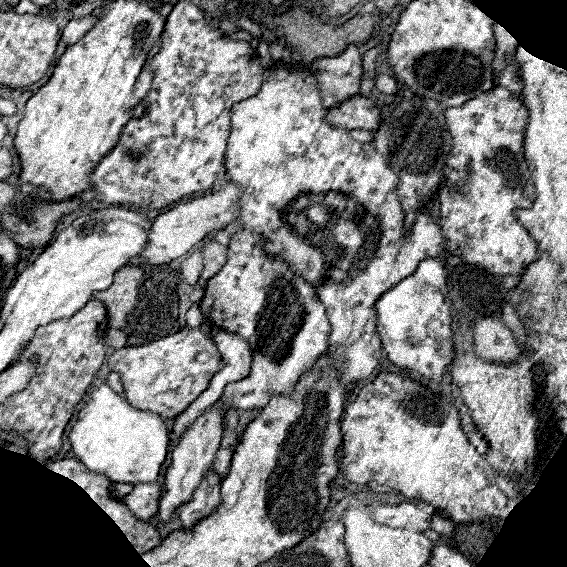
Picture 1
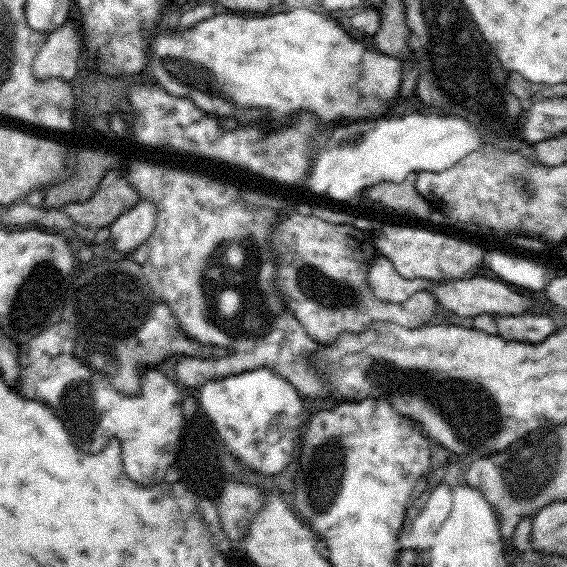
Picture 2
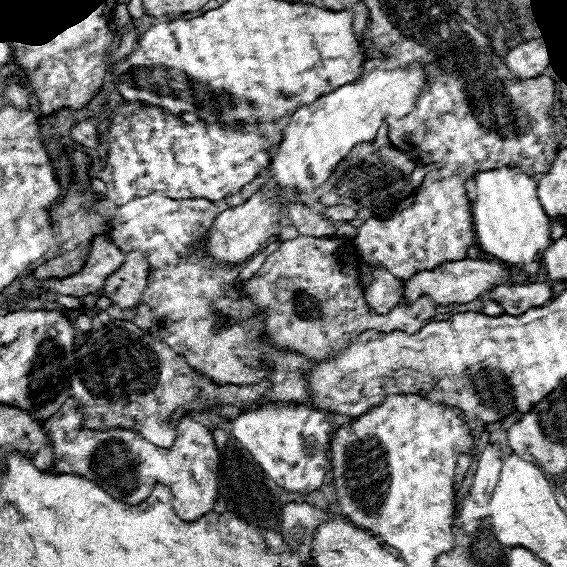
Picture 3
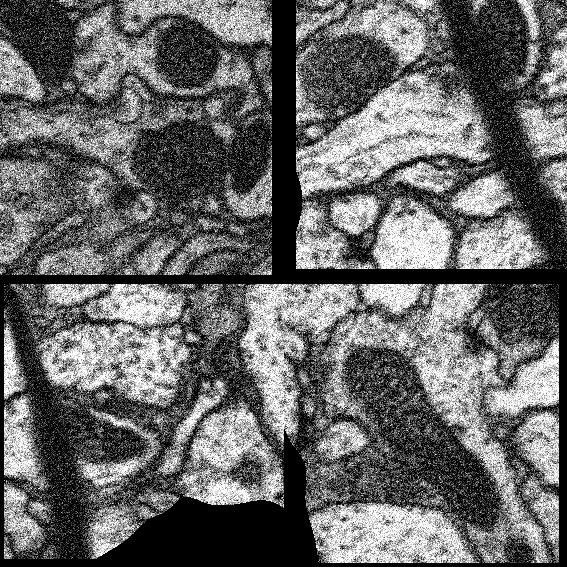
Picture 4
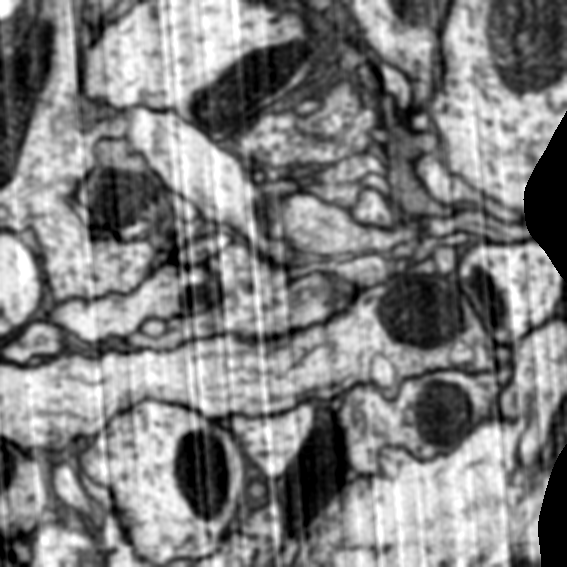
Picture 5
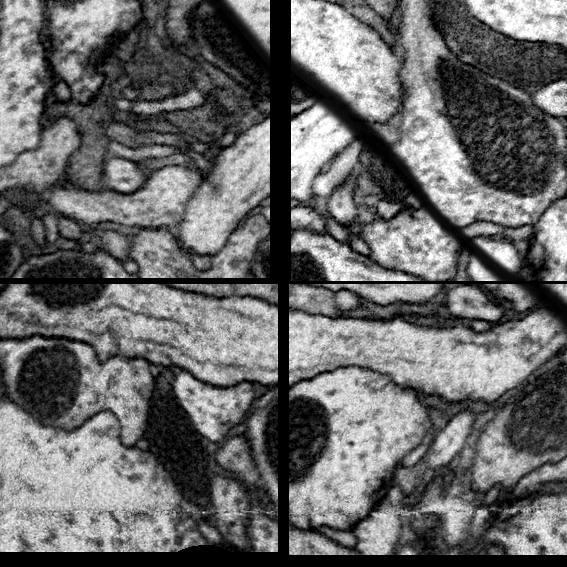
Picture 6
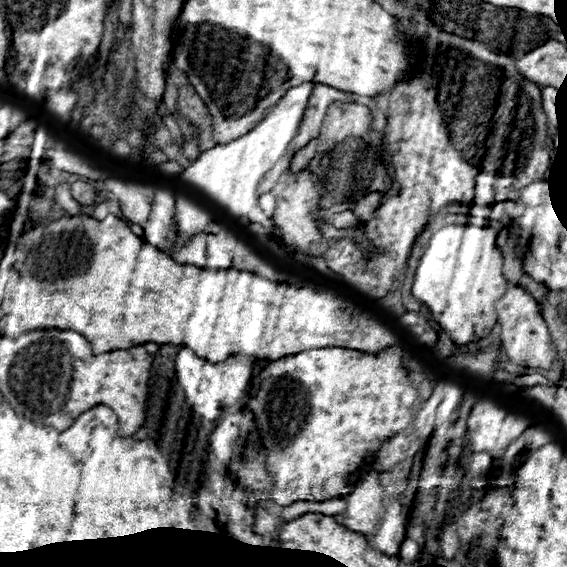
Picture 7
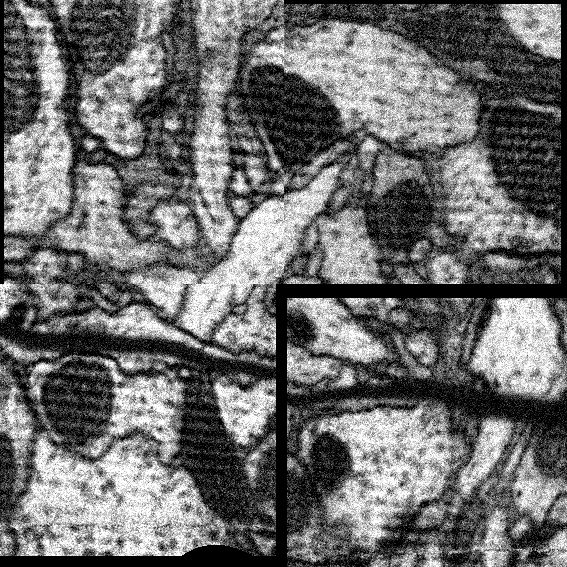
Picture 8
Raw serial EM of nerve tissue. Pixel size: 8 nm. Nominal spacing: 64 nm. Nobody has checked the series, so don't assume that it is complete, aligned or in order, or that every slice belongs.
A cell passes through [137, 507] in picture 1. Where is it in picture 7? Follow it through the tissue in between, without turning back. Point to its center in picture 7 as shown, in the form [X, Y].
[522, 331]

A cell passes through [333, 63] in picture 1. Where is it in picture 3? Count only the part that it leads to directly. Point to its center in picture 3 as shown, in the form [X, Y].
[105, 259]

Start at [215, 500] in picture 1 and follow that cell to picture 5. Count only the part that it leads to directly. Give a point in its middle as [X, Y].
[39, 338]

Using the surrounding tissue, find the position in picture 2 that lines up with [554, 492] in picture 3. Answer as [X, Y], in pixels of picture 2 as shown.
[501, 540]

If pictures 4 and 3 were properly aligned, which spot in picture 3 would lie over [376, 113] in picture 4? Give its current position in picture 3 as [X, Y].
[554, 364]

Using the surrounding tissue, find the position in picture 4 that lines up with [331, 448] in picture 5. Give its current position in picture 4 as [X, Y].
[52, 47]

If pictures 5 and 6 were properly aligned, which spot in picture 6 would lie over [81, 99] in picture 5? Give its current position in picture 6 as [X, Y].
[395, 103]

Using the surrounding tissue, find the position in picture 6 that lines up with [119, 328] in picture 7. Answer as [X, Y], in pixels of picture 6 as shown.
[125, 344]

